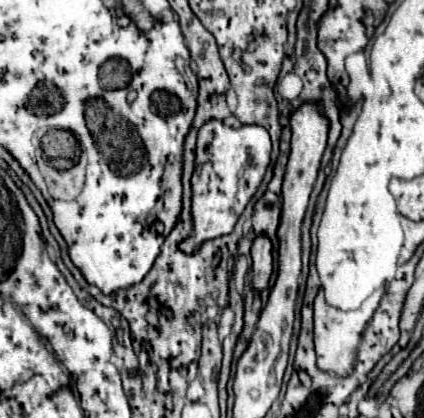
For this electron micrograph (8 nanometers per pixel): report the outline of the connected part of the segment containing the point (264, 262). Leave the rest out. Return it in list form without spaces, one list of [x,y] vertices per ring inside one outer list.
[[[260,234],[252,244],[252,274],[254,274],[254,288],[262,290],[268,286],[272,276],[272,242],[266,234]]]

